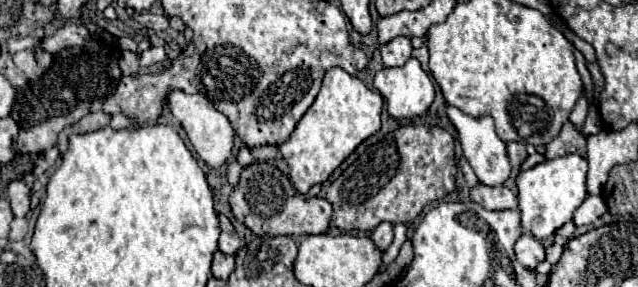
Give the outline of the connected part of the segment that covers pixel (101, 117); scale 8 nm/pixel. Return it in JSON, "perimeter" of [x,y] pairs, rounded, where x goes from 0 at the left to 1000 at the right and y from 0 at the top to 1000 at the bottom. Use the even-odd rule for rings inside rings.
{"perimeter":[[[158,383],[158,390],[139,390],[114,446],[118,446],[118,460],[146,460],[146,453],[155,453],[155,446],[171,439],[171,425],[174,425],[174,404]]]}

